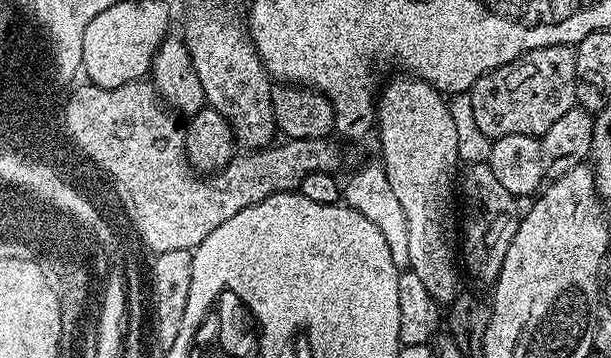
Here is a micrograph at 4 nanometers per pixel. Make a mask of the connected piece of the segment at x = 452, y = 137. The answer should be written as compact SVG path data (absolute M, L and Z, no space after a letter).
M399 77L403 79L395 79L387 88L380 90L377 95L377 135L379 131L379 151L383 154L381 158L381 166L383 174L389 181L389 189L393 189L393 193L397 197L397 201L401 201L401 213L403 214L403 230L405 232L405 263L410 271L417 273L417 278L425 285L426 292L429 297L433 297L433 301L440 305L450 305L454 302L456 295L461 291L459 286L459 271L457 266L457 168L460 166L461 160L457 153L457 129L453 126L453 115L448 100L443 92L437 90L426 83L423 79L414 77Z

